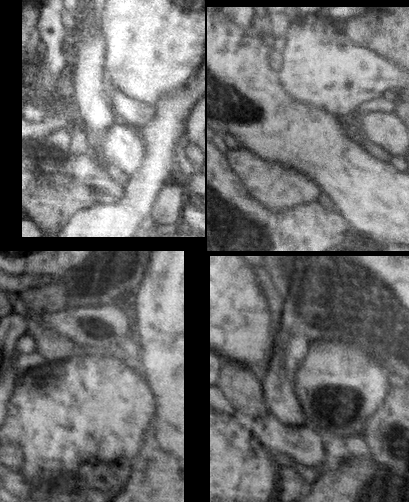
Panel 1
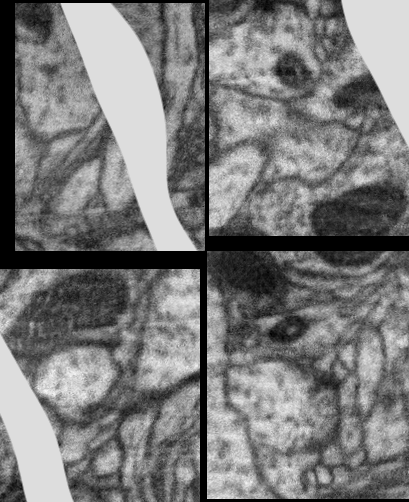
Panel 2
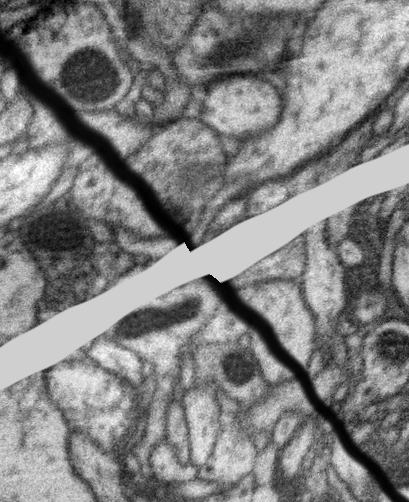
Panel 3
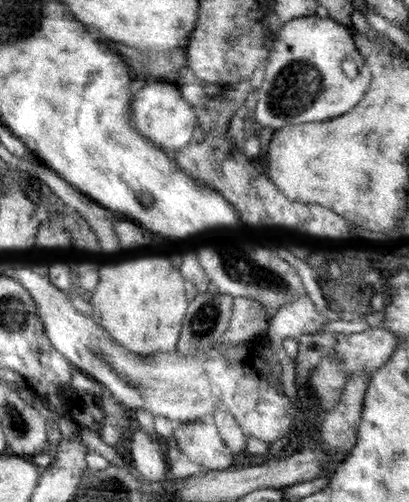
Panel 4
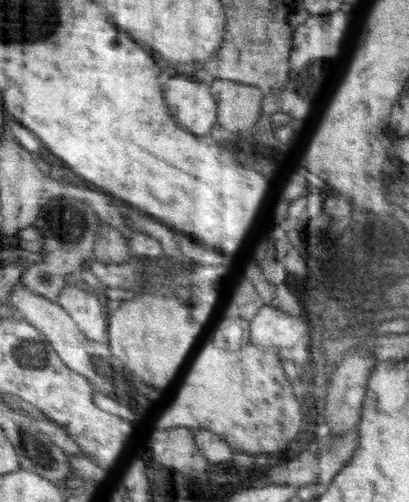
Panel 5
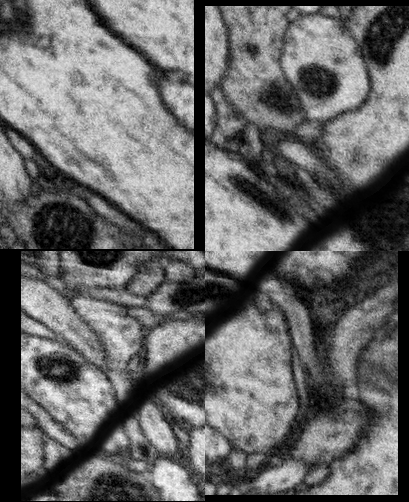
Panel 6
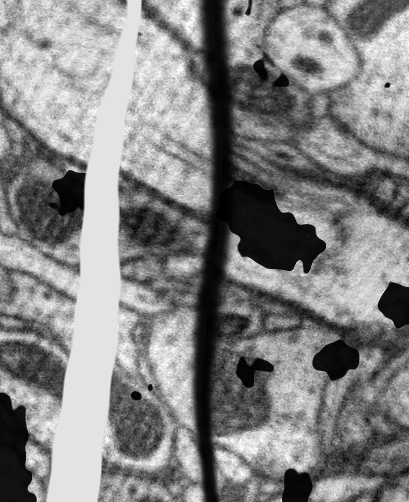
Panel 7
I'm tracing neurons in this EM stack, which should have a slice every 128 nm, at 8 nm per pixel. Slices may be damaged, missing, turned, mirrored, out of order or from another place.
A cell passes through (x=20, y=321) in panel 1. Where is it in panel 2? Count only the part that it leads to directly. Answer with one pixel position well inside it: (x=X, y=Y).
(x=369, y=362)

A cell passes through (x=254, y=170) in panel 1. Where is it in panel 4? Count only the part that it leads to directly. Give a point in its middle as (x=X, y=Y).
(x=359, y=162)

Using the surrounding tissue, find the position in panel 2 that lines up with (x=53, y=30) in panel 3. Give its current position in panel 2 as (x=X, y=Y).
(x=264, y=23)

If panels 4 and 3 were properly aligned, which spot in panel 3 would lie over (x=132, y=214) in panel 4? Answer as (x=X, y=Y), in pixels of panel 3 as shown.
(x=257, y=191)

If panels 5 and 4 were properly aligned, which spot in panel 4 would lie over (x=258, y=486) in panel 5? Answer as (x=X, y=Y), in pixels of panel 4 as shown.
(x=271, y=480)

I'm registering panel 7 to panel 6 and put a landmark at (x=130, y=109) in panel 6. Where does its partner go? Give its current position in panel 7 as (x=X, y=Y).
(x=157, y=94)

